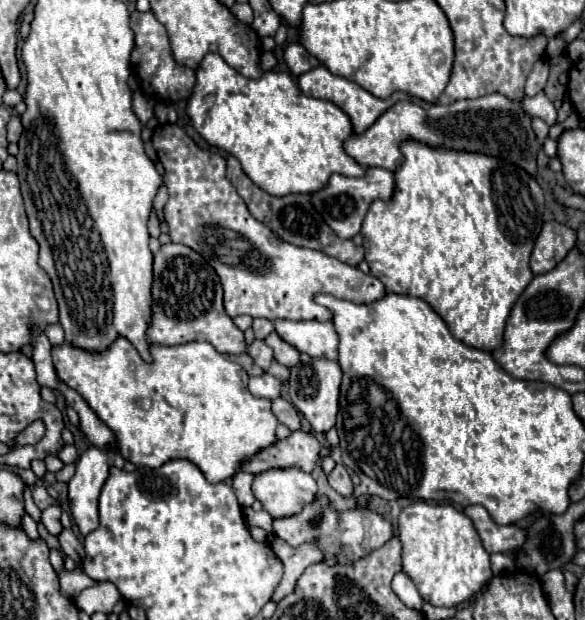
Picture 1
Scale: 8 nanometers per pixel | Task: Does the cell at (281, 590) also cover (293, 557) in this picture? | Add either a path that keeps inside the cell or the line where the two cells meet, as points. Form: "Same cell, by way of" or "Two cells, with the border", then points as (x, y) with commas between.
Same cell, by way of (291, 573)

